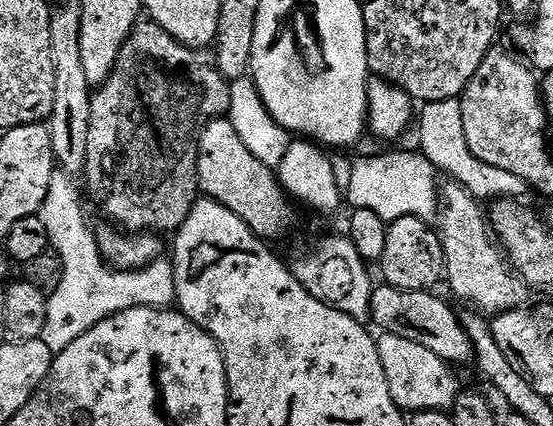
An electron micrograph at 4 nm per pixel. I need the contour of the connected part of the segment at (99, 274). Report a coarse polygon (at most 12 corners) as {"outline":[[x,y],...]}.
{"outline":[[76,179],[37,215],[63,265],[41,339],[53,354],[101,320],[176,305],[170,261],[117,270]]}

